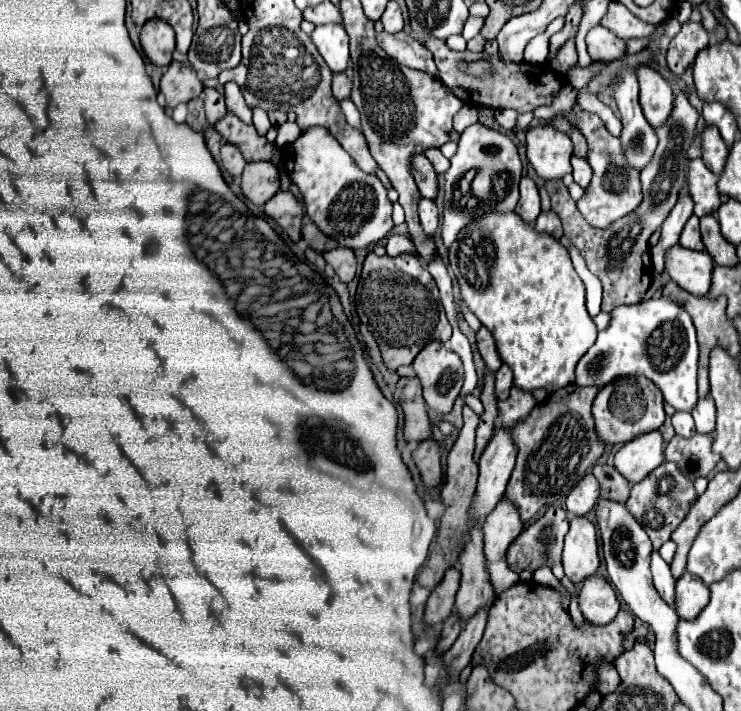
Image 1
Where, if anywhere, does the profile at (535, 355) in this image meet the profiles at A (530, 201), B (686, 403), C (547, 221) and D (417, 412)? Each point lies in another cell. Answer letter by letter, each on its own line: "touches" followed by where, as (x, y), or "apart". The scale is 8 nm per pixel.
A: touches (520, 218)
B: touches (583, 355)
C: touches (545, 233)
D: apart

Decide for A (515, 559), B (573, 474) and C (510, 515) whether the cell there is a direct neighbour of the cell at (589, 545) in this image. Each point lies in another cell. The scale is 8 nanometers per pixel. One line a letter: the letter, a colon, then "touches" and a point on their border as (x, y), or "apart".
A: touches (564, 539)
B: apart
C: apart

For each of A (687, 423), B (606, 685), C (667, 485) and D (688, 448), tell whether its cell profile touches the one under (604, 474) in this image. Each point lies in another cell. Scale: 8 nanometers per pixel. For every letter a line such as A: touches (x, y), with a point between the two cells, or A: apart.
A: apart
B: apart
C: touches (629, 493)
D: apart

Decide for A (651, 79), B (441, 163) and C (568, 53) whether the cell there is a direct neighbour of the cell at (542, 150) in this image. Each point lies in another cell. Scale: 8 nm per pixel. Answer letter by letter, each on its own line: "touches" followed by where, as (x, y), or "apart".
A: apart
B: apart
C: apart

